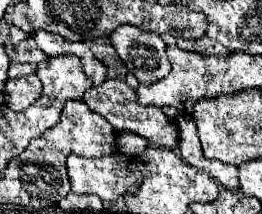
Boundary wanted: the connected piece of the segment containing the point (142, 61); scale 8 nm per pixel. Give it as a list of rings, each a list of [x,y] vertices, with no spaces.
[[[123,24],[109,34],[109,40],[139,84],[155,84],[169,74],[171,64],[165,54],[165,42],[159,34]]]

